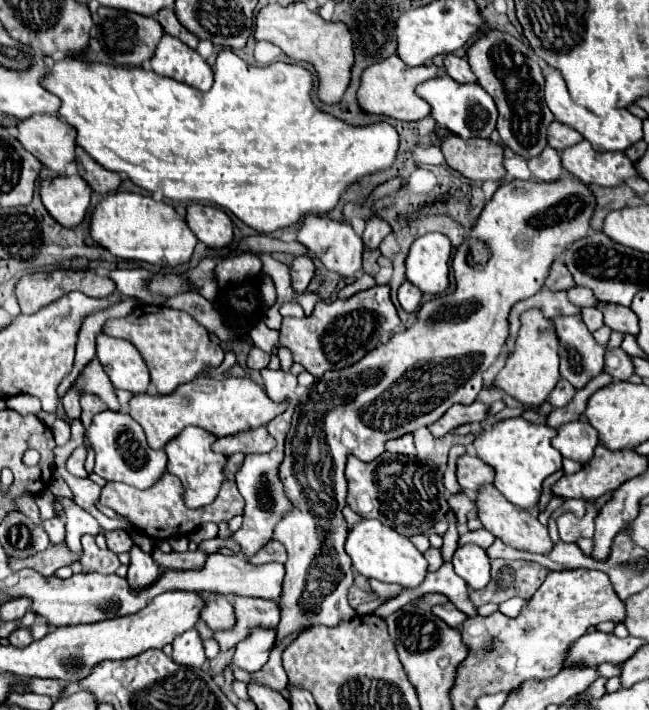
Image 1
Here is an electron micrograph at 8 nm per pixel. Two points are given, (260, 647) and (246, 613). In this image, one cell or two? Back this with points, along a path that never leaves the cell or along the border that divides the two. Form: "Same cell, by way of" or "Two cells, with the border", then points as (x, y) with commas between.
Two cells, with the border (235, 648), (237, 644), (246, 640), (251, 635), (251, 632), (256, 631), (257, 628), (275, 629)

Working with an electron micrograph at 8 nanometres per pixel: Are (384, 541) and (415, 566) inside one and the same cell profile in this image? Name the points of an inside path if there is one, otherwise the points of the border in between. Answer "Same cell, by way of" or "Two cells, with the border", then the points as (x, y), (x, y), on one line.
Same cell, by way of (412, 566)

